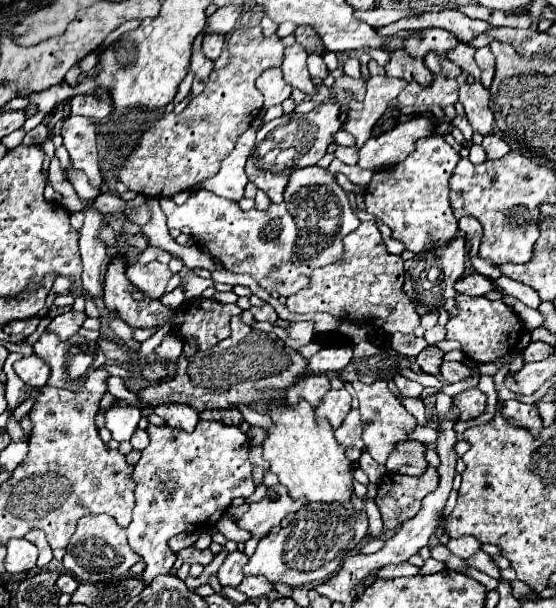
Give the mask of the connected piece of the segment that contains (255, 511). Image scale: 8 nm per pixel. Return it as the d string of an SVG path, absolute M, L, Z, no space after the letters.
M276 484L268 488L268 494L260 502L250 504L250 510L236 524L242 530L248 530L252 538L264 538L272 528L280 526L286 514L296 512L302 504L304 502L294 500L282 484Z

